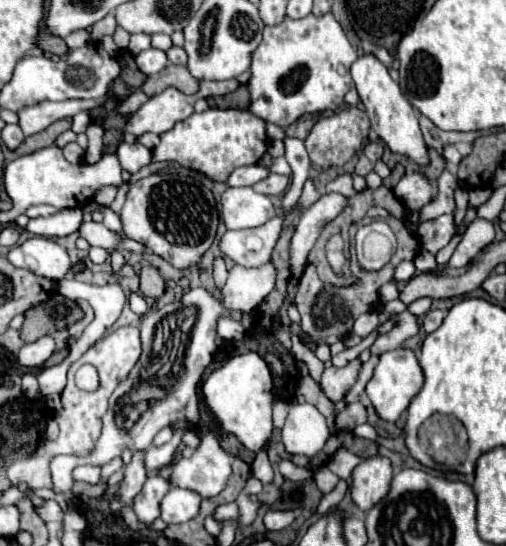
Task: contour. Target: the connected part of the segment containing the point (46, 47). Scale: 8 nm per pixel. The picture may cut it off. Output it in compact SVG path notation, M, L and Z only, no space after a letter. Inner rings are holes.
M47 35L43 37L41 47L43 47L43 51L45 51L45 53L53 53L53 55L59 55L59 57L63 57L63 55L69 51L69 47L65 45L65 41L63 41L63 39L47 37Z

